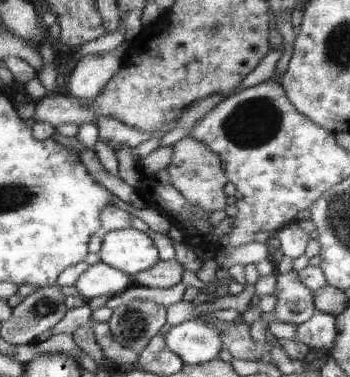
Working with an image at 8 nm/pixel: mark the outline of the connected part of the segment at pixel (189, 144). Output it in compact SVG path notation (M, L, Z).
M186 136L172 146L172 159L166 167L171 179L170 185L174 185L174 189L178 189L178 193L184 199L191 201L192 205L204 208L209 212L224 210L227 206L224 186L229 179L224 171L220 156L201 141L190 136Z

